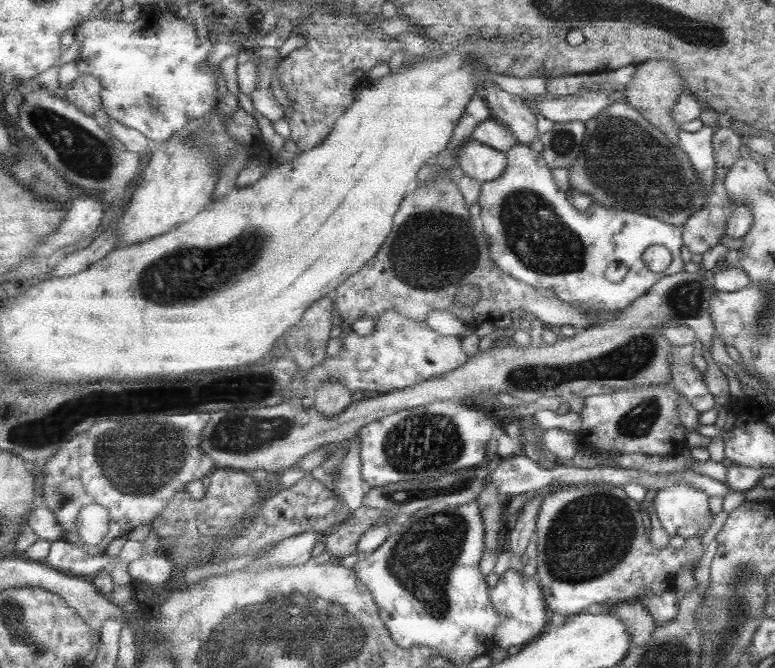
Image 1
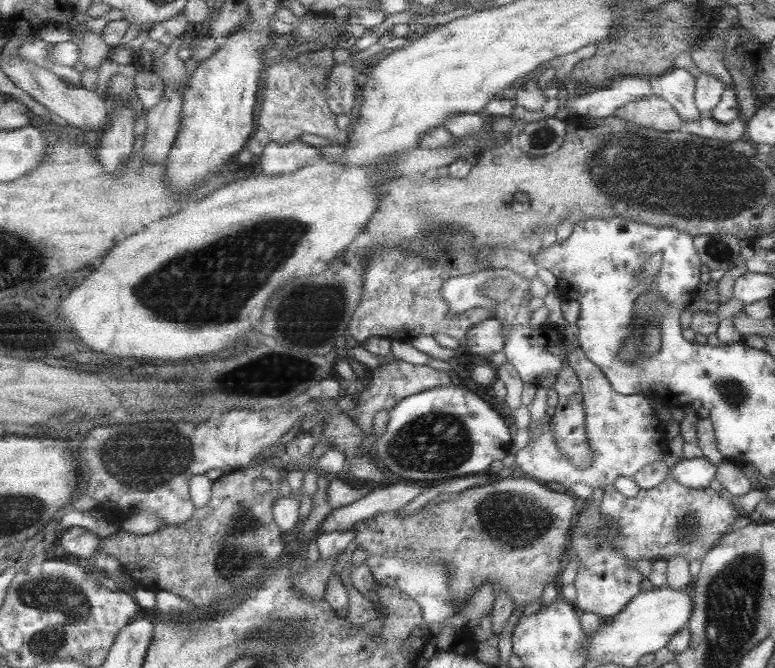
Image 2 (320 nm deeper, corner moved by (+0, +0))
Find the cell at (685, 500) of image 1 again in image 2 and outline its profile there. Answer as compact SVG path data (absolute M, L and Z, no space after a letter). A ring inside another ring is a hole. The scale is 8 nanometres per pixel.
M667 478L652 489L640 489L639 494L633 498L627 498L614 486L603 488L603 498L600 502L600 511L608 522L616 522L621 528L621 536L617 538L617 551L629 560L639 559L654 560L654 558L670 559L673 556L684 556L689 562L702 561L729 532L729 528L737 522L740 514L727 498L722 498L718 492L710 487L689 488L675 480Z

